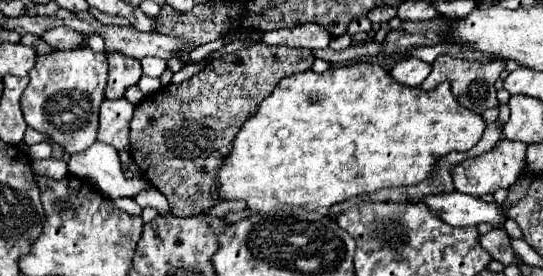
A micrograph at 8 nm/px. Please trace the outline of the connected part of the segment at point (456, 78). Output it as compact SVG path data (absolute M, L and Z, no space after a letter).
M438 56L432 64L432 72L430 76L422 82L422 90L434 90L440 82L450 82L452 86L452 94L462 102L462 106L466 106L468 110L474 112L484 112L488 108L496 108L498 106L498 98L496 98L496 88L494 82L502 72L502 60L494 60L488 64L480 64L480 62L466 62L466 60L458 60L452 56Z

